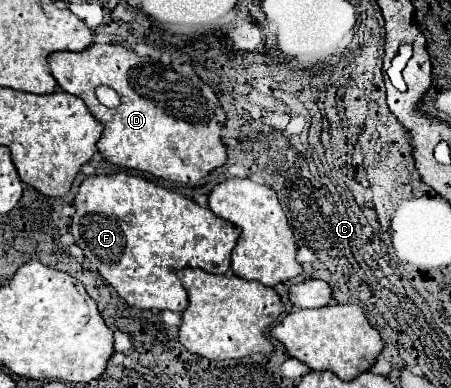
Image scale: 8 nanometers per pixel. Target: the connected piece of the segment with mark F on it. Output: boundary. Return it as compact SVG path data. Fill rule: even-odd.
M116 172L106 176L90 176L82 180L74 198L74 216L70 232L82 254L92 262L98 274L134 308L142 310L172 310L182 312L188 296L178 280L180 268L202 268L210 274L226 274L230 268L230 252L240 236L240 228L228 220L218 218L210 208L198 206L194 200L156 186L142 176Z

